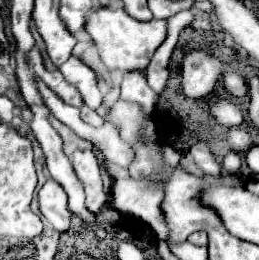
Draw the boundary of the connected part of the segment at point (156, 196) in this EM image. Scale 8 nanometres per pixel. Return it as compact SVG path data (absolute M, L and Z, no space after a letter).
M124 179L124 181L114 181L112 187L112 195L114 195L114 207L122 213L134 215L138 219L142 219L144 223L148 223L152 227L152 231L158 235L158 239L166 239L168 231L166 225L162 223L162 211L160 211L160 201L162 201L162 191L158 191L160 187L152 183L152 187L148 187L148 183L138 183L134 179Z

